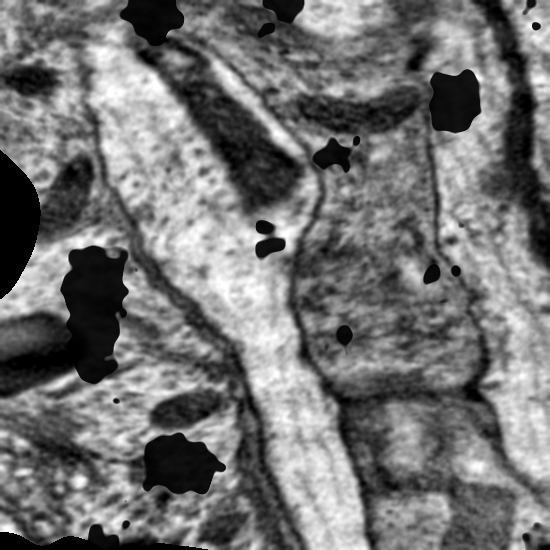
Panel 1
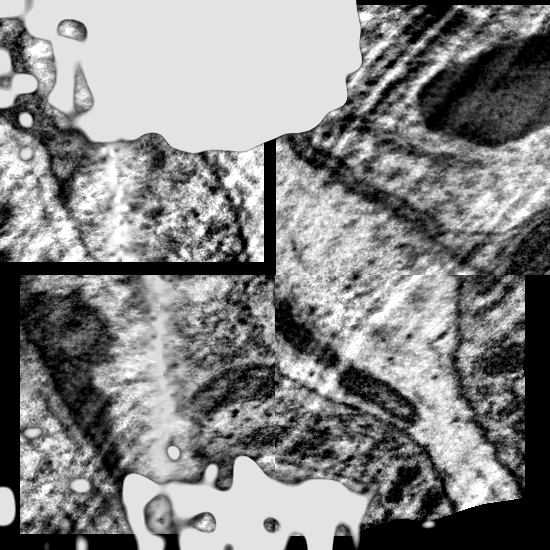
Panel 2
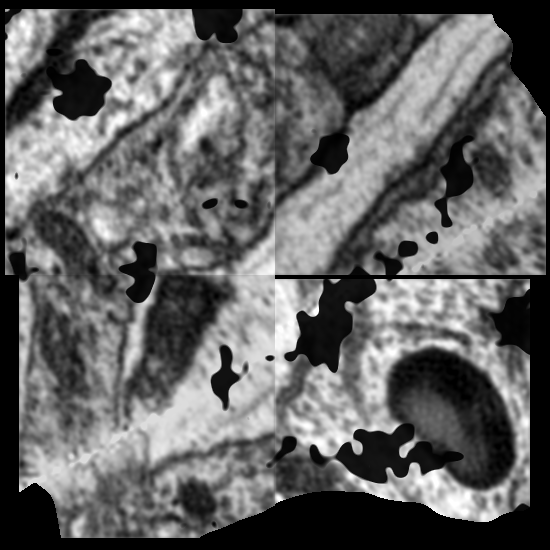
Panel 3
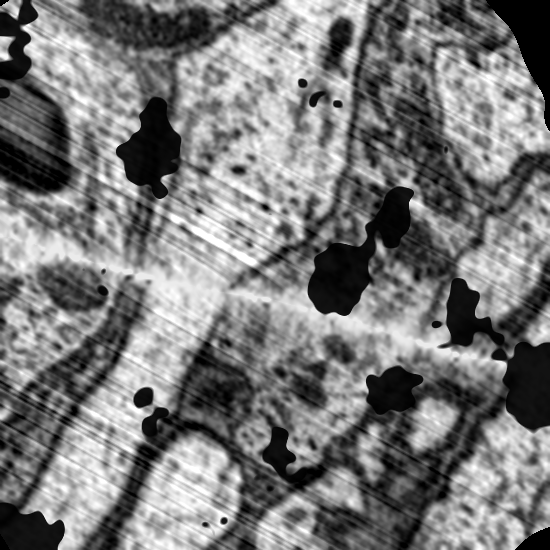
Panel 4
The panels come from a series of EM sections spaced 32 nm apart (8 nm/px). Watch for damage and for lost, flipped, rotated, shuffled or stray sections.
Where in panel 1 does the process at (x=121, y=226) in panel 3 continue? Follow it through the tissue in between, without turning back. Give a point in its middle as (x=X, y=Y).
(x=378, y=158)

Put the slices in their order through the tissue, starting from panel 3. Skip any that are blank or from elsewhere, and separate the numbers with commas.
3, 1, 2, 4

